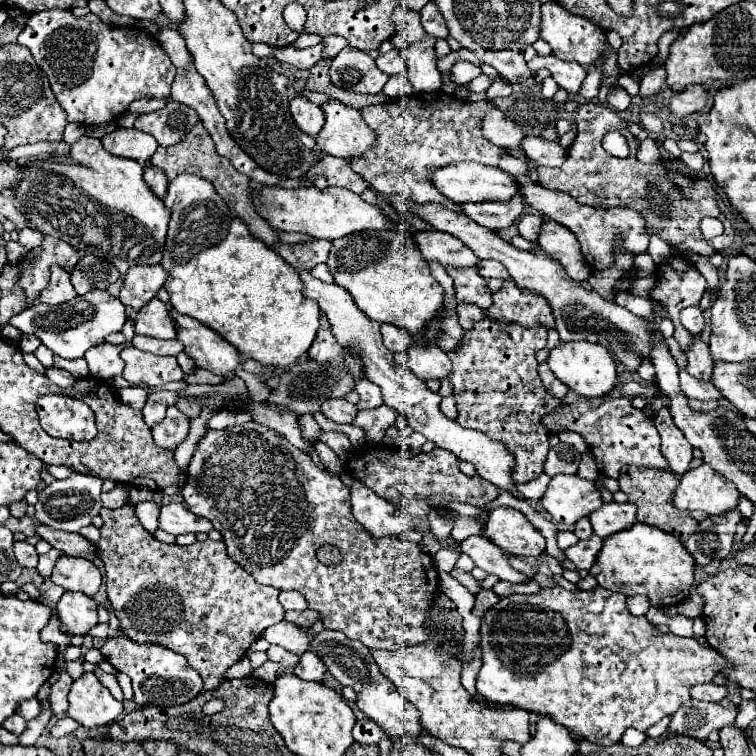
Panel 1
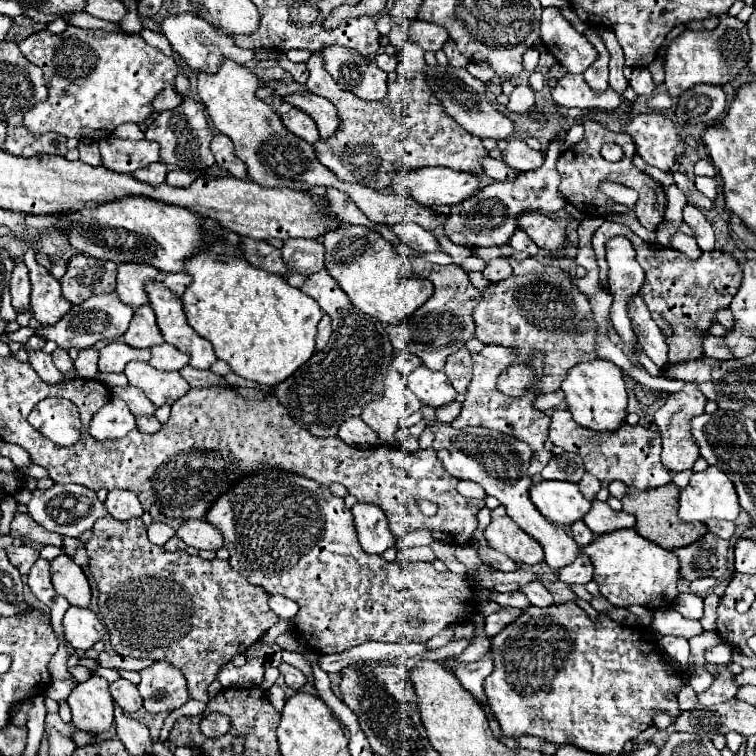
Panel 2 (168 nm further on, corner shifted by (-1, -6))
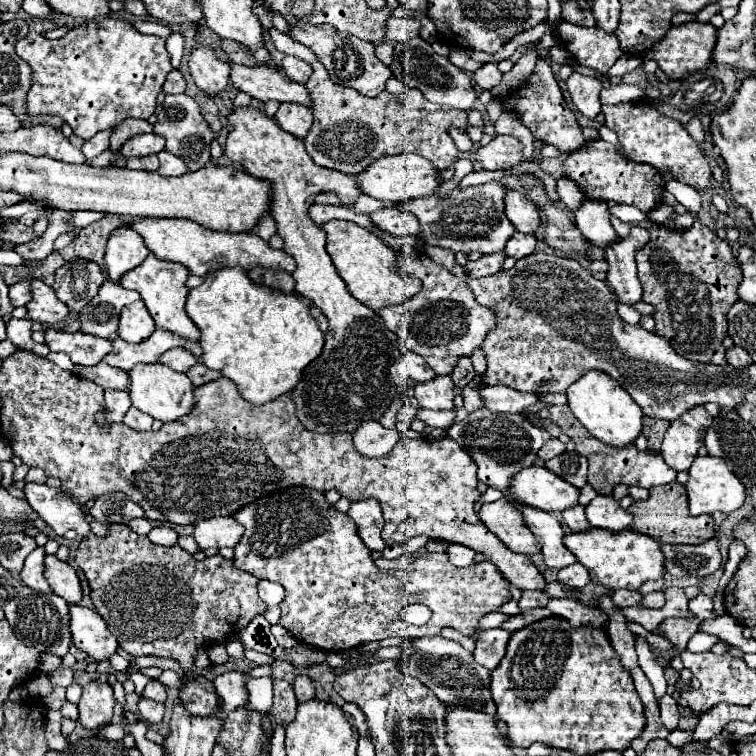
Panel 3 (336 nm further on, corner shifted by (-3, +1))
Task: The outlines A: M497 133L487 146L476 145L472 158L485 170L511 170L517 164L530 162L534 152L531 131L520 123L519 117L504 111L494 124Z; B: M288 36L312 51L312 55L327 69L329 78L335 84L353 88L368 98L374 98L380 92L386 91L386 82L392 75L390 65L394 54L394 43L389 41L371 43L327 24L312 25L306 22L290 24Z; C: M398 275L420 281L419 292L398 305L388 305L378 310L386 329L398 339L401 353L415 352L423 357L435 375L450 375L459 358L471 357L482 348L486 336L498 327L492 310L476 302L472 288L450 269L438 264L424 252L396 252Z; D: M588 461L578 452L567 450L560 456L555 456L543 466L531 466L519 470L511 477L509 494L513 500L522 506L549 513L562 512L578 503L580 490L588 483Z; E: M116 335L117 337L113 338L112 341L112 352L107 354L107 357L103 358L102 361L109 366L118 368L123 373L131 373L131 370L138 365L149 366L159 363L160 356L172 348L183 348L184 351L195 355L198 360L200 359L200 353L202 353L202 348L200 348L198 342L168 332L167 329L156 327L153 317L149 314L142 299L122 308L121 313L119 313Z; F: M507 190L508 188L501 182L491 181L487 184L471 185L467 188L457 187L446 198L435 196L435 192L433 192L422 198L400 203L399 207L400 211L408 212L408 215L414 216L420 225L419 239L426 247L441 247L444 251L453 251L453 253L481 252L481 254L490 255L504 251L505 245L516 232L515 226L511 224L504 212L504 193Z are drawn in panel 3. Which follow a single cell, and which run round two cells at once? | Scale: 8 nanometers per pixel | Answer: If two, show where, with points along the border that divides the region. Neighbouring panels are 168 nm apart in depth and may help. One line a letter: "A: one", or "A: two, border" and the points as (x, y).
A: two, border (497, 135), (512, 135), (521, 144), (522, 160)
B: two, border (374, 43), (374, 54), (389, 66)
C: one
D: two, border (545, 467), (562, 479), (579, 491)
E: two, border (155, 326), (145, 339), (137, 343), (131, 343), (122, 337), (117, 337)
F: one

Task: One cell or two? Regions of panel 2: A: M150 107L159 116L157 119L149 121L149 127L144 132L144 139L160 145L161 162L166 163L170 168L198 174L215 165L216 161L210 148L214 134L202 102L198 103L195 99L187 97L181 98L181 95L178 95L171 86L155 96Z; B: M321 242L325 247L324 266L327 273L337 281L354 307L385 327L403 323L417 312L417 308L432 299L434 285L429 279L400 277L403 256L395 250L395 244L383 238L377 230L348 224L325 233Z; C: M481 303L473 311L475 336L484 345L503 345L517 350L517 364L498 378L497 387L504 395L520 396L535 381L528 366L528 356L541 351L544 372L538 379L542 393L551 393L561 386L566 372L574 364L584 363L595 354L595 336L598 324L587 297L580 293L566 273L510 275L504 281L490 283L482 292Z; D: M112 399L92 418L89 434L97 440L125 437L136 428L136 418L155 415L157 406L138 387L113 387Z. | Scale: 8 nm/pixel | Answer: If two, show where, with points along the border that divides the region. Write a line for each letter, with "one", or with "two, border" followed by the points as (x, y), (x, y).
A: two, border (183, 98), (172, 108), (158, 113)
B: one
C: one
D: two, border (112, 398), (115, 396), (121, 398), (135, 418)

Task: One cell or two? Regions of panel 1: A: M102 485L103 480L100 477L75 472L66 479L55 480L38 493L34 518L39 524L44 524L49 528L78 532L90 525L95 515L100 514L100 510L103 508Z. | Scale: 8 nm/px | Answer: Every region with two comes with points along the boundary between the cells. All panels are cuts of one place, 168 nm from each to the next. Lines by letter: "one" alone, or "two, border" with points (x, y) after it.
A: one

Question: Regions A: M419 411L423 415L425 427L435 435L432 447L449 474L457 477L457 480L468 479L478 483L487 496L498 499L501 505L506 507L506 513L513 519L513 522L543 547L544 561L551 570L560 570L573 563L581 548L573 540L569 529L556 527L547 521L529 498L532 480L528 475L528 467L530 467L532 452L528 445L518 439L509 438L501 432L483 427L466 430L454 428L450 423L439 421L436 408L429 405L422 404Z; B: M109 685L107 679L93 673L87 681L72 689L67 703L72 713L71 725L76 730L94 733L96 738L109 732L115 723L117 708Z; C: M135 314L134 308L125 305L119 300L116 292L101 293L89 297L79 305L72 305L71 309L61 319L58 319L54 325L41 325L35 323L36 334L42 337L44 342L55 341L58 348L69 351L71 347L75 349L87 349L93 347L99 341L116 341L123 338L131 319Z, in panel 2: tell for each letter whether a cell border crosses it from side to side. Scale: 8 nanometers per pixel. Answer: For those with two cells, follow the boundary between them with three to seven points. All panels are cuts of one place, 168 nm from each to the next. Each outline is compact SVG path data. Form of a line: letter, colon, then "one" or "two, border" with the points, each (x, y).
A: one
B: one
C: one

